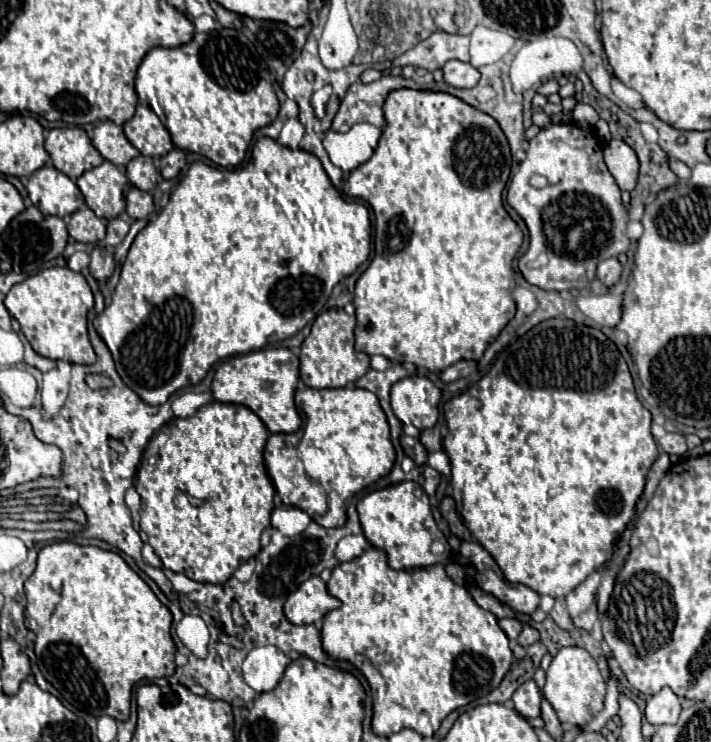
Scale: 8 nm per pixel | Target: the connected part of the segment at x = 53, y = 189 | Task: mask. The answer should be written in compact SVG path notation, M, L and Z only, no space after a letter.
M43 165L41 169L31 173L27 193L43 215L65 217L85 205L83 193L75 185L75 181L53 165Z

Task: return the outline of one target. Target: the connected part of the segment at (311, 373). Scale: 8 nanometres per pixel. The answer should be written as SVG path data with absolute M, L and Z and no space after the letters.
M329 309L317 315L309 337L303 341L301 345L301 381L307 387L315 387L315 389L327 389L327 387L345 387L347 383L355 383L359 377L363 377L369 369L369 355L355 351L355 337L353 337L353 329L355 329L355 317L347 315L343 309Z

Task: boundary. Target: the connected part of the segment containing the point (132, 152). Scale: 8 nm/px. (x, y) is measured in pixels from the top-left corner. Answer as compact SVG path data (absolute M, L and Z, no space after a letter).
M101 121L93 131L93 145L103 155L103 159L113 161L115 165L127 165L139 151L127 141L123 129L113 121Z

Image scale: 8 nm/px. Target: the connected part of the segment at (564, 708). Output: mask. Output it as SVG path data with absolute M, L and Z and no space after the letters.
M563 647L551 661L547 669L547 683L543 687L545 699L553 705L561 723L583 725L583 717L593 717L603 709L605 699L605 679L599 673L593 657L581 647Z

